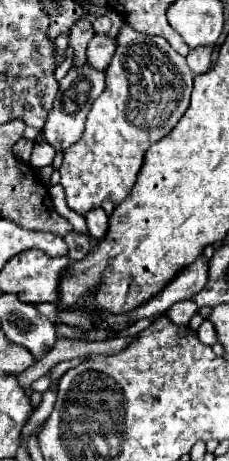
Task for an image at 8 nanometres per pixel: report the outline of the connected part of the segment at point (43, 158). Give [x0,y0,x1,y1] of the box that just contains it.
[30,141,54,167]

